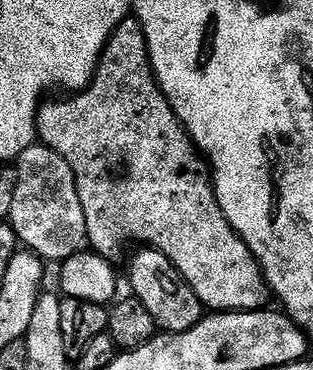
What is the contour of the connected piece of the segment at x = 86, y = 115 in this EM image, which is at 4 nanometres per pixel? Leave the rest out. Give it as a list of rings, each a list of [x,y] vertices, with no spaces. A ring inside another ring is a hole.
[[[133,18],[120,22],[98,60],[93,82],[81,92],[62,99],[66,100],[47,99],[38,109],[38,140],[56,150],[72,166],[80,206],[84,206],[89,247],[114,262],[135,240],[138,246],[154,248],[167,256],[207,309],[214,312],[265,309],[268,285],[262,266],[224,218],[214,193],[211,169],[160,90],[150,65],[144,26]]]

